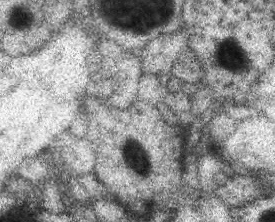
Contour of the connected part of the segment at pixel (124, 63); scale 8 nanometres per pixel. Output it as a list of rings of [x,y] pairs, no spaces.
[[[109,45],[100,51],[103,56],[100,76],[94,74],[98,96],[109,100],[111,106],[127,109],[137,96],[139,78],[142,75],[141,54],[127,52],[119,45]]]

